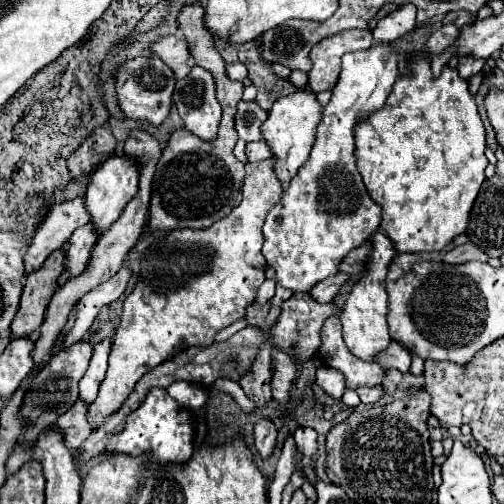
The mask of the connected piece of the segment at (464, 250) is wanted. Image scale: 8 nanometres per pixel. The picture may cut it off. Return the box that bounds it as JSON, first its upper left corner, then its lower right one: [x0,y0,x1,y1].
[443,242,487,264]

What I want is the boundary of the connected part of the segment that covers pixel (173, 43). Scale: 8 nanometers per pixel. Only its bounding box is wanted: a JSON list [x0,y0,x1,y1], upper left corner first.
[151,36,195,78]

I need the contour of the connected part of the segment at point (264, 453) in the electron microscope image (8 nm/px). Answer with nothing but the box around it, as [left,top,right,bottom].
[255,420,277,460]

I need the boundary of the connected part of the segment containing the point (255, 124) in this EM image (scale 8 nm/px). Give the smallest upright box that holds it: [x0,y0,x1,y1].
[235,100,267,142]

